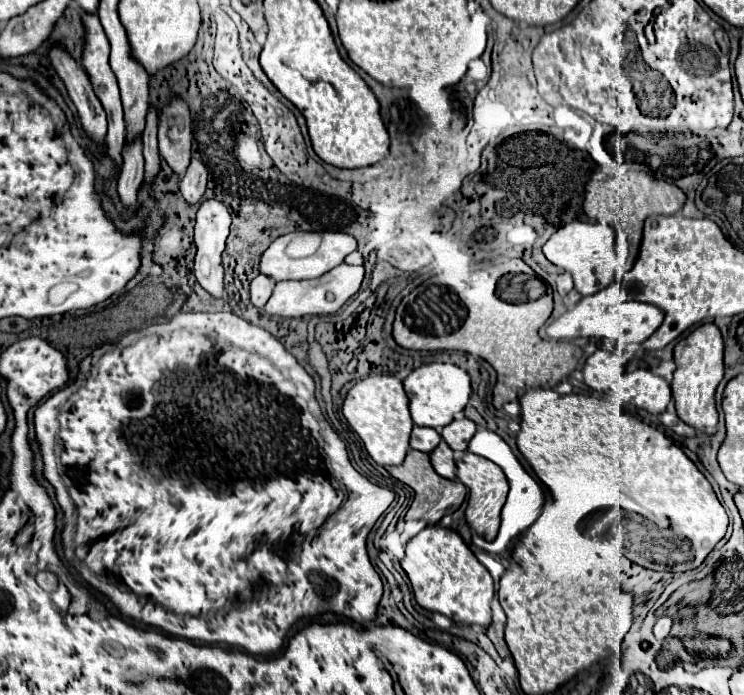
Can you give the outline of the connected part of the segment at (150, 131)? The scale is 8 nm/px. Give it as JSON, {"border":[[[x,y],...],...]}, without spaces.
{"border":[[[155,105],[147,111],[147,123],[143,131],[143,157],[145,157],[145,181],[149,183],[159,171],[159,151],[157,151],[157,109]]]}

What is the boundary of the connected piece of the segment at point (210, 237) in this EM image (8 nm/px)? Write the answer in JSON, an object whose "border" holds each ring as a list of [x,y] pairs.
{"border":[[[205,199],[197,211],[197,221],[195,221],[195,245],[197,245],[195,277],[215,297],[219,297],[223,291],[221,253],[225,249],[225,239],[229,235],[229,227],[231,227],[231,213],[229,213],[227,205],[219,203],[217,199]]]}

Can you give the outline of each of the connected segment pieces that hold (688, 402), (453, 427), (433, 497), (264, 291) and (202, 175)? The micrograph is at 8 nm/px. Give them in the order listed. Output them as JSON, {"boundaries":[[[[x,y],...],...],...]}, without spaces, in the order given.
{"boundaries":[[[[703,323],[689,333],[689,337],[681,339],[675,345],[675,365],[677,369],[673,373],[671,391],[679,419],[707,435],[713,435],[717,431],[715,389],[723,379],[723,339],[717,325]]],[[[457,417],[453,423],[449,423],[447,427],[443,427],[441,437],[447,441],[447,445],[453,451],[467,451],[467,445],[471,441],[471,437],[475,435],[477,427],[471,419],[467,417]]],[[[409,449],[407,459],[401,465],[397,465],[397,467],[385,467],[385,469],[395,479],[403,481],[405,485],[409,485],[415,491],[415,499],[411,503],[411,509],[407,511],[407,519],[423,519],[427,525],[435,525],[445,515],[455,513],[461,507],[461,503],[465,501],[465,487],[459,481],[449,481],[449,479],[437,475],[435,469],[429,463],[429,455],[427,453]]],[[[257,275],[251,281],[251,303],[255,307],[263,307],[271,297],[273,287],[275,287],[273,279],[267,279],[267,275]]],[[[191,159],[187,173],[181,179],[181,193],[187,199],[187,203],[197,203],[201,201],[205,187],[207,187],[207,179],[209,179],[209,171],[205,167],[205,163],[201,159]]]]}

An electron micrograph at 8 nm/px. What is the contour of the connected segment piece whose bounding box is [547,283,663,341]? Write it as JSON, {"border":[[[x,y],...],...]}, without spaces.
{"border":[[[615,283],[595,295],[583,297],[571,311],[563,313],[557,321],[547,327],[547,335],[551,339],[577,339],[577,337],[595,337],[595,339],[619,339],[623,333],[631,331],[635,325],[643,323],[651,317],[651,333],[663,323],[663,311],[655,305],[647,305],[641,301],[619,301],[615,303]]]}

